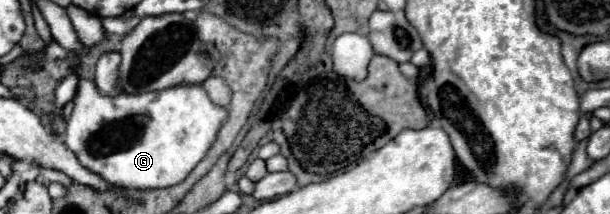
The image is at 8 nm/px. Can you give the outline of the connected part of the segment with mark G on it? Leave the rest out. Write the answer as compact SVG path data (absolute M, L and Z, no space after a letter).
M81 78L75 94L75 108L71 118L67 120L67 132L63 142L85 168L97 172L101 178L105 178L107 184L113 184L113 188L167 188L183 182L187 174L199 164L199 160L215 142L225 118L227 110L213 104L201 84L189 84L145 94L121 94L109 100L109 96L101 96L97 92L91 80Z

